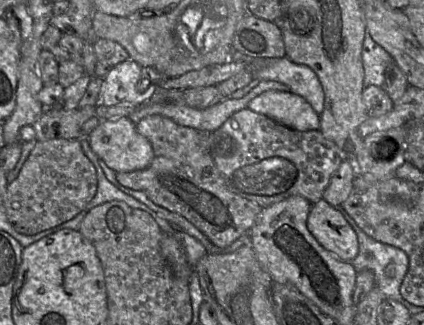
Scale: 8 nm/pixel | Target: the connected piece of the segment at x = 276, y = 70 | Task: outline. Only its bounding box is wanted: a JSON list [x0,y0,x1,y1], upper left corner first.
[244,56,324,116]

